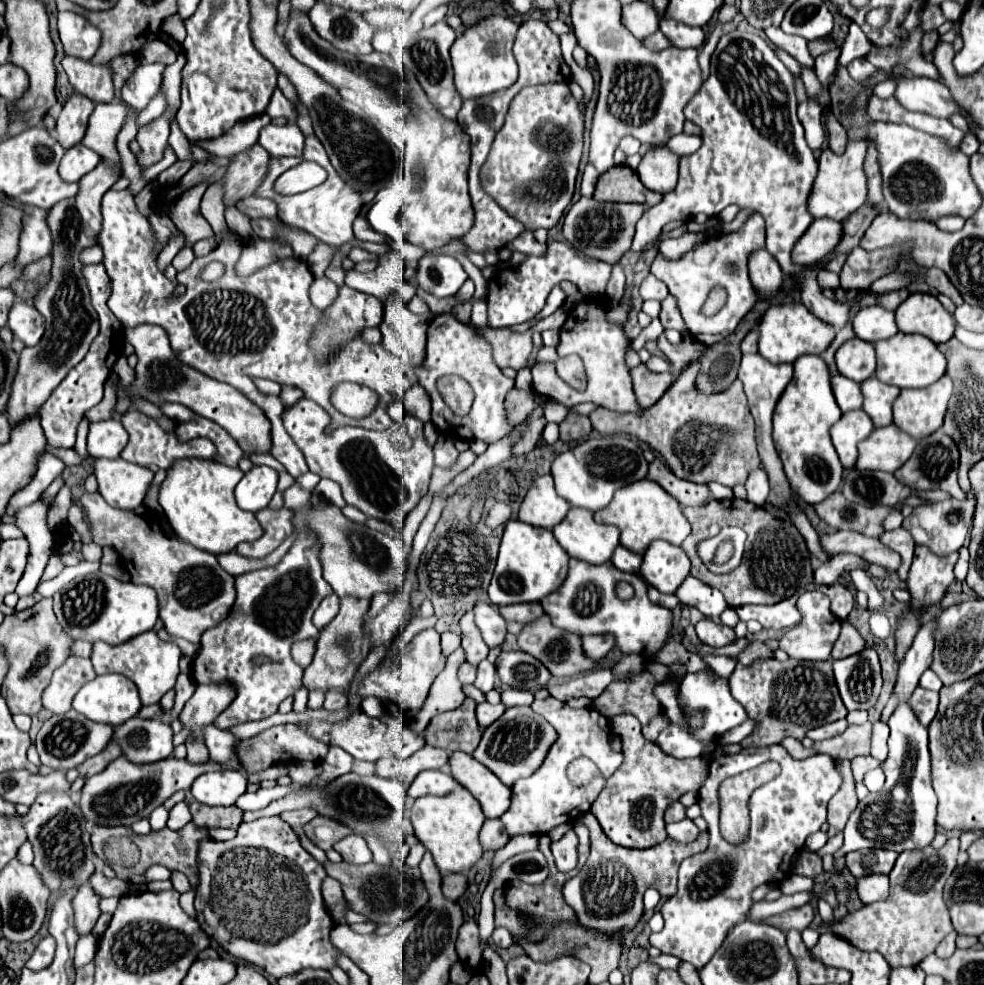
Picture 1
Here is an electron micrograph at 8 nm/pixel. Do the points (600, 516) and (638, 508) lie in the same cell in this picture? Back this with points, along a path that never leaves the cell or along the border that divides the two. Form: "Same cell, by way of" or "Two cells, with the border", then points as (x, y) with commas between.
Same cell, by way of (608, 515)

